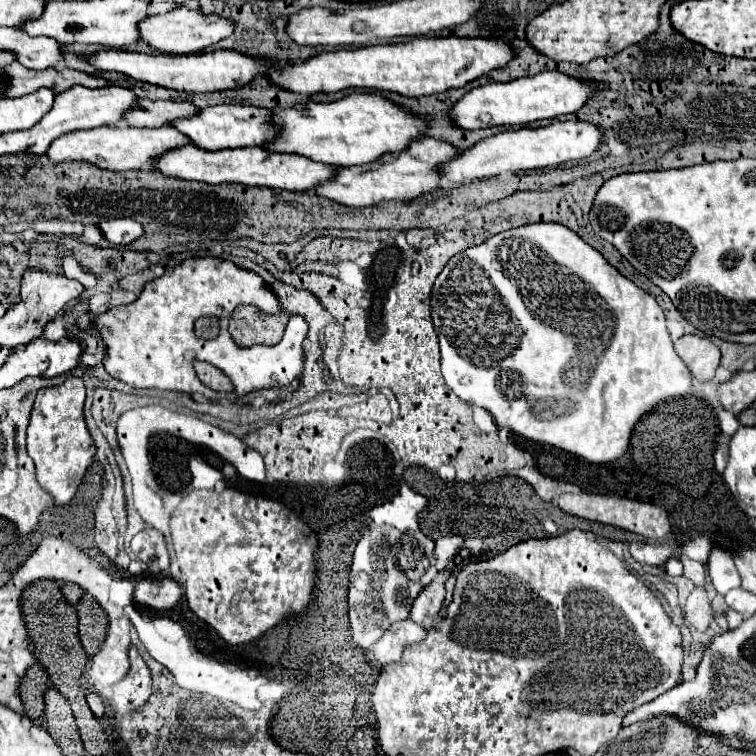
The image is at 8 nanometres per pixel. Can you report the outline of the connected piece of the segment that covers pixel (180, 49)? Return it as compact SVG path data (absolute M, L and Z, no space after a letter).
M177 8L173 12L167 14L159 14L159 16L151 16L145 22L139 24L141 30L141 38L143 42L147 42L149 46L161 50L161 52L173 52L173 54L195 54L199 50L209 48L213 42L219 42L227 36L233 34L235 30L235 22L231 22L229 18L223 18L219 14L205 14L199 8Z

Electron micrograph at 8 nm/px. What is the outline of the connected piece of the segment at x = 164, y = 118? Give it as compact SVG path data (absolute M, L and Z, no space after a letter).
M139 100L137 106L125 114L123 120L129 126L159 128L159 126L171 126L175 118L189 118L191 114L199 114L199 108L191 106L189 102Z

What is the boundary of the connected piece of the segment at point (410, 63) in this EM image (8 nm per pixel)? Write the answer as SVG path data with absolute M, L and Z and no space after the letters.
M415 38L411 42L399 44L377 44L355 50L325 52L305 62L297 62L293 66L289 64L287 70L273 70L269 78L281 88L301 94L339 92L345 88L377 88L419 98L451 88L461 88L481 76L487 76L499 66L507 66L515 54L517 50L511 50L511 44L497 38Z

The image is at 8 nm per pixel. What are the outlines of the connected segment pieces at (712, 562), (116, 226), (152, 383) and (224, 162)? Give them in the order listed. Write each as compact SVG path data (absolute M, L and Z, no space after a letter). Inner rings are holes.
M715 548L715 550L711 550L709 562L707 562L709 578L711 578L713 586L715 586L715 590L725 596L729 590L739 588L741 580L739 580L739 572L737 572L737 568L735 568L735 564L731 560L723 560L721 564L717 564L717 558L731 558L731 554L725 552L725 550Z
M115 218L115 220L105 220L99 224L101 232L105 234L105 238L111 244L117 246L125 246L131 244L133 240L143 236L143 226L139 226L139 222L131 220L131 218Z
M187 258L179 266L167 268L161 278L151 280L135 302L115 306L95 320L99 334L107 344L105 370L133 388L203 394L209 400L237 400L253 390L289 386L303 374L305 352L301 344L309 330L307 320L299 314L291 316L283 342L277 346L239 348L227 332L229 316L239 304L253 304L261 314L277 314L283 310L259 274L239 270L239 266L221 258ZM205 314L219 318L219 336L215 340L201 340L195 336L195 320ZM195 360L217 366L231 378L235 390L231 394L217 394L205 388L193 370Z
M181 146L179 150L165 152L155 164L159 172L165 176L175 176L183 180L199 180L207 184L223 184L237 182L245 186L269 186L281 188L289 192L309 192L311 186L325 182L339 168L323 166L321 162L311 162L311 158L303 158L301 154L271 154L263 148L233 148L233 150L199 150L197 146Z

